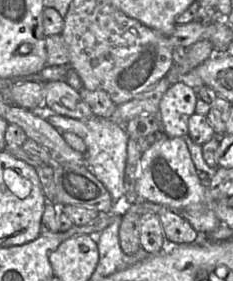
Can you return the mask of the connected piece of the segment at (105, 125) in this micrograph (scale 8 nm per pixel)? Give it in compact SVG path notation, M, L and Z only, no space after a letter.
M47 106L42 109L41 115L38 116L45 119L59 132L73 132L85 142L87 147L86 153L84 154L86 166L102 182L110 193L114 203L125 194L124 172L129 136L123 125L119 125L110 119L97 115L93 115L86 121L77 120L56 114L47 108Z

